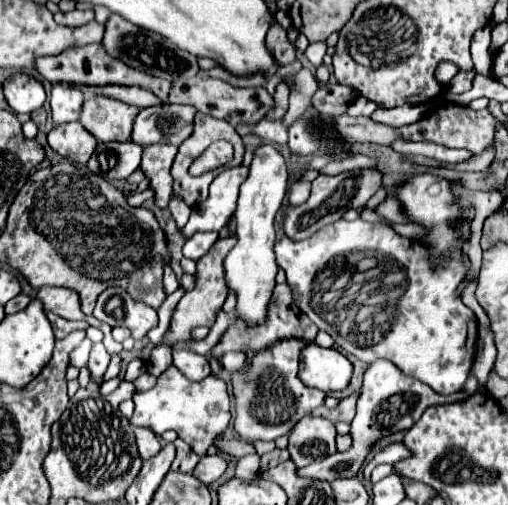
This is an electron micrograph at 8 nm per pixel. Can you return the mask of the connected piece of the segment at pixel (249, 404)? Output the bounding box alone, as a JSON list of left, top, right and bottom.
[221,340,325,440]

